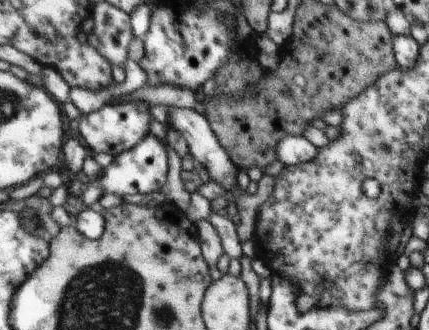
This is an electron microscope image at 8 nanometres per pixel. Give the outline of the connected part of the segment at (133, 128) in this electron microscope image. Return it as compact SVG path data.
M122 101L106 103L98 110L81 114L78 118L78 133L84 138L86 149L92 154L105 152L116 157L122 151L134 148L148 134L148 105L143 102Z

